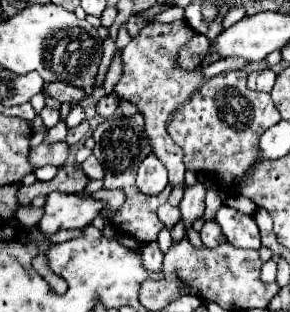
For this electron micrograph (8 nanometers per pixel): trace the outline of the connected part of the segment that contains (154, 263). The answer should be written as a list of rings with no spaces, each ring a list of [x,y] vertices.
[[[156,241],[148,243],[148,245],[142,245],[142,253],[144,253],[144,267],[148,271],[160,271],[162,269],[162,253],[156,245]]]

